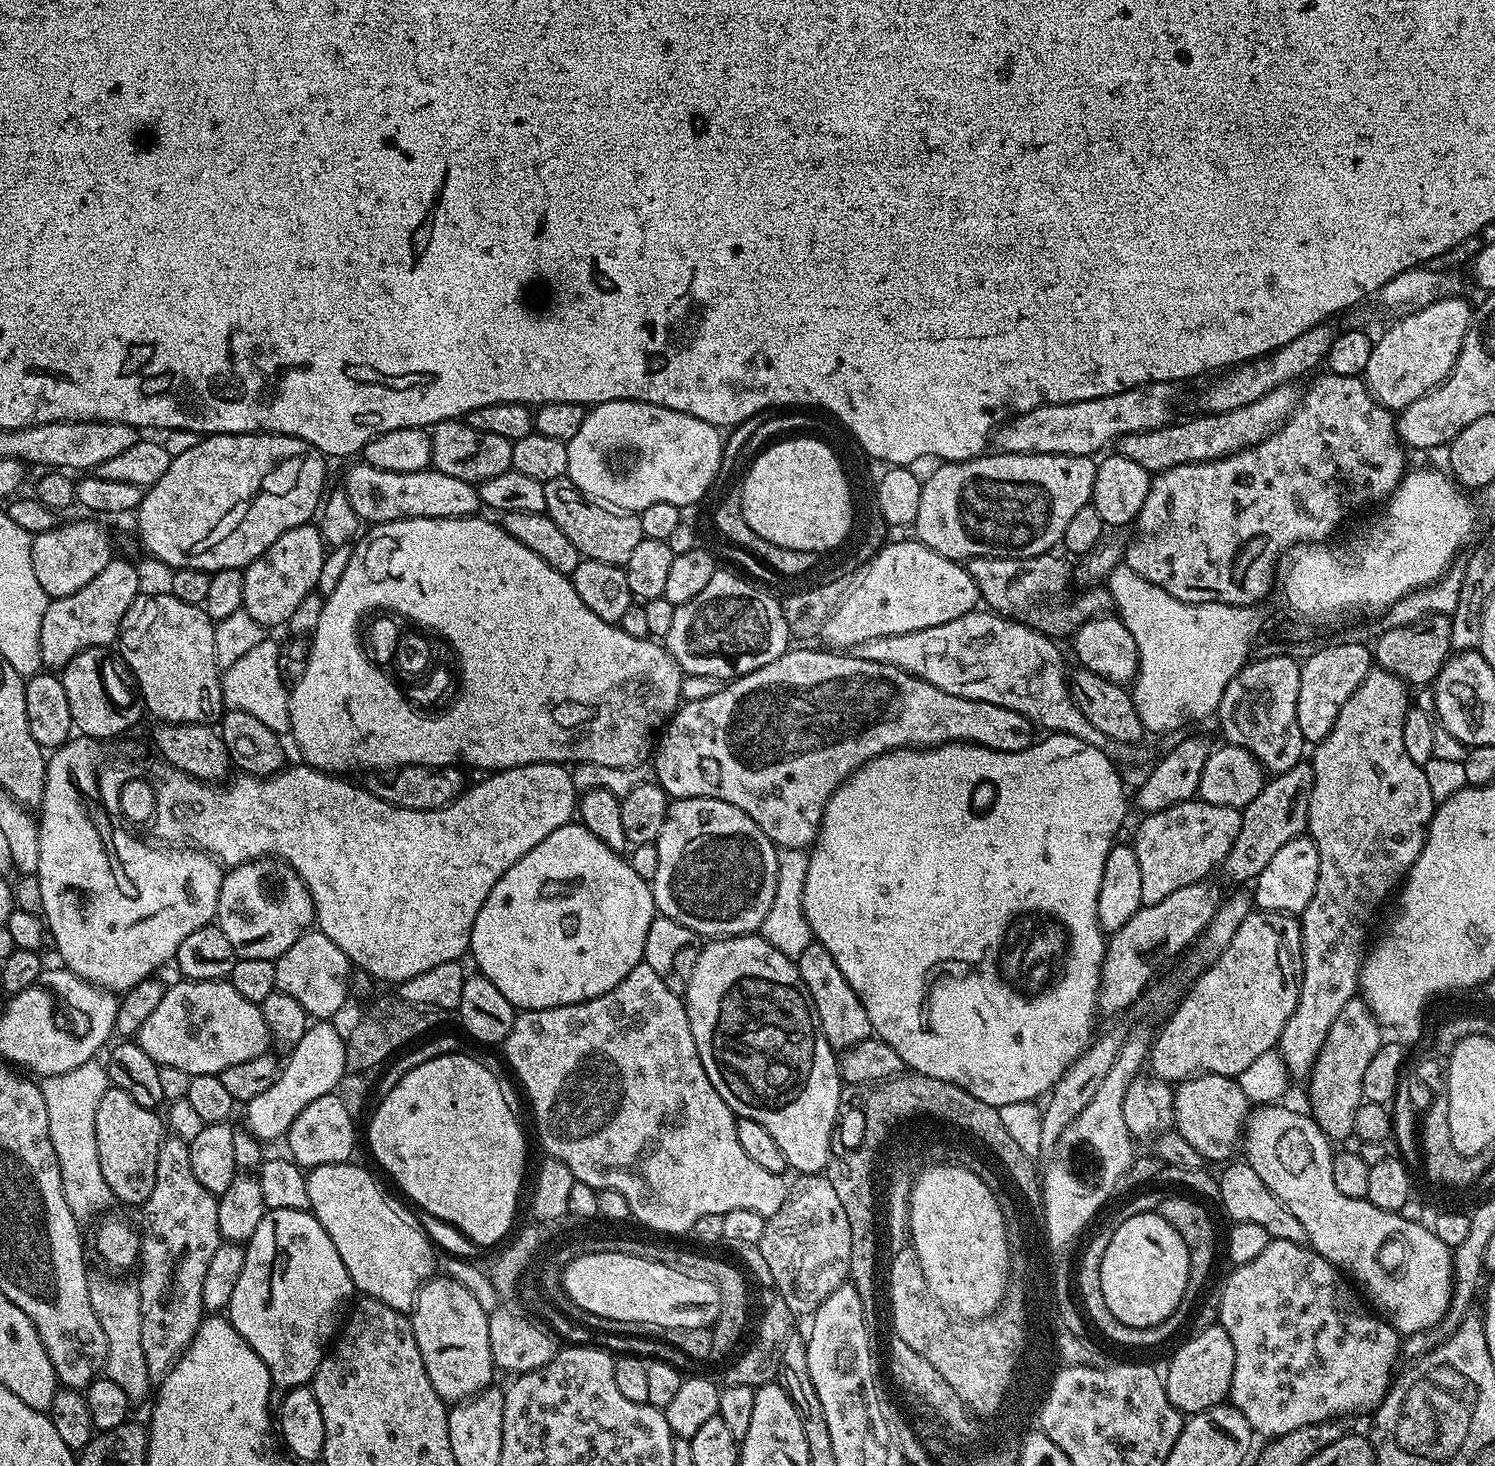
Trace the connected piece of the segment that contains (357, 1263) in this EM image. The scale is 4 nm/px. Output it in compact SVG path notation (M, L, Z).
M356 1162L318 1166L311 1169L306 1177L308 1208L312 1215L318 1218L318 1222L322 1222L322 1230L330 1234L330 1242L334 1242L334 1247L338 1249L342 1266L346 1266L352 1279L353 1289L364 1296L372 1296L376 1300L386 1302L386 1306L394 1310L411 1313L421 1286L426 1280L433 1279L437 1271L435 1268L438 1268L438 1256L434 1251L434 1245L425 1236L423 1229L411 1219L403 1220L392 1209L391 1202L384 1197L383 1190L376 1185L375 1178L366 1169L359 1168Z

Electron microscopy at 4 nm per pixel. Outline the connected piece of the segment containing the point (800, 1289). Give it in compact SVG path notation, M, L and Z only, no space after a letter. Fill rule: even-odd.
M824 1174L797 1175L796 1181L791 1181L788 1196L780 1209L765 1219L759 1242L762 1255L770 1266L767 1279L780 1291L779 1299L800 1318L811 1317L818 1306L822 1306L822 1302L826 1302L826 1298L830 1298L830 1294L849 1279L850 1222L846 1219L846 1209L838 1199L832 1180L826 1177Z

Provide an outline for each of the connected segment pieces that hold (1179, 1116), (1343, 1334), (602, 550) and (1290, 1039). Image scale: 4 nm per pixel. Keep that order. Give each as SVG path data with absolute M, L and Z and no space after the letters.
M1192 1076L1175 1085L1174 1098L1175 1131L1179 1132L1194 1150L1198 1150L1201 1161L1220 1160L1228 1162L1237 1155L1242 1144L1244 1126L1250 1115L1246 1094L1236 1078L1230 1076Z
M1269 1239L1258 1258L1231 1270L1222 1281L1218 1321L1234 1342L1234 1378L1228 1400L1250 1422L1257 1437L1275 1438L1290 1434L1290 1430L1379 1408L1394 1383L1392 1371L1402 1360L1402 1336L1361 1299L1345 1273L1310 1246L1274 1239Z
M559 476L544 481L546 490L546 512L561 528L562 534L578 546L581 557L594 562L610 562L623 565L630 562L630 553L644 540L642 522L635 512L621 512L601 504L599 500L589 500L568 476Z
M1376 666L1362 678L1362 686L1350 694L1346 706L1334 722L1334 730L1315 745L1310 752L1314 786L1310 790L1307 835L1318 846L1318 886L1310 906L1299 913L1300 941L1302 942L1302 970L1298 1006L1286 1022L1280 1035L1278 1051L1286 1062L1293 1081L1307 1081L1316 1066L1316 1055L1334 1026L1334 1018L1342 1006L1350 1002L1360 986L1360 968L1364 964L1368 923L1380 908L1380 903L1391 897L1403 885L1404 877L1414 866L1428 836L1428 824L1436 810L1437 800L1430 794L1423 767L1406 754L1402 726L1406 726L1409 685Z

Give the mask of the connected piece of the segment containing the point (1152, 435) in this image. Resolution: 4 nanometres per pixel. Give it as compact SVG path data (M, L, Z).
M1295 383L1280 385L1257 401L1229 412L1204 412L1181 424L1169 422L1163 428L1126 434L1118 441L1119 455L1130 458L1130 462L1138 462L1138 466L1145 468L1149 474L1165 472L1183 464L1205 464L1207 460L1233 456L1244 448L1261 444L1268 435L1288 423L1298 403L1296 387Z

